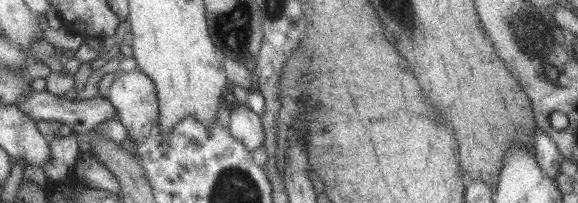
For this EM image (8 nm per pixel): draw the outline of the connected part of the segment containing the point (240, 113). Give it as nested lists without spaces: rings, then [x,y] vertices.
[[[236,102],[230,103],[231,121],[229,122],[230,133],[236,140],[242,141],[245,147],[254,152],[263,146],[265,132],[261,116],[250,110],[246,105]]]

